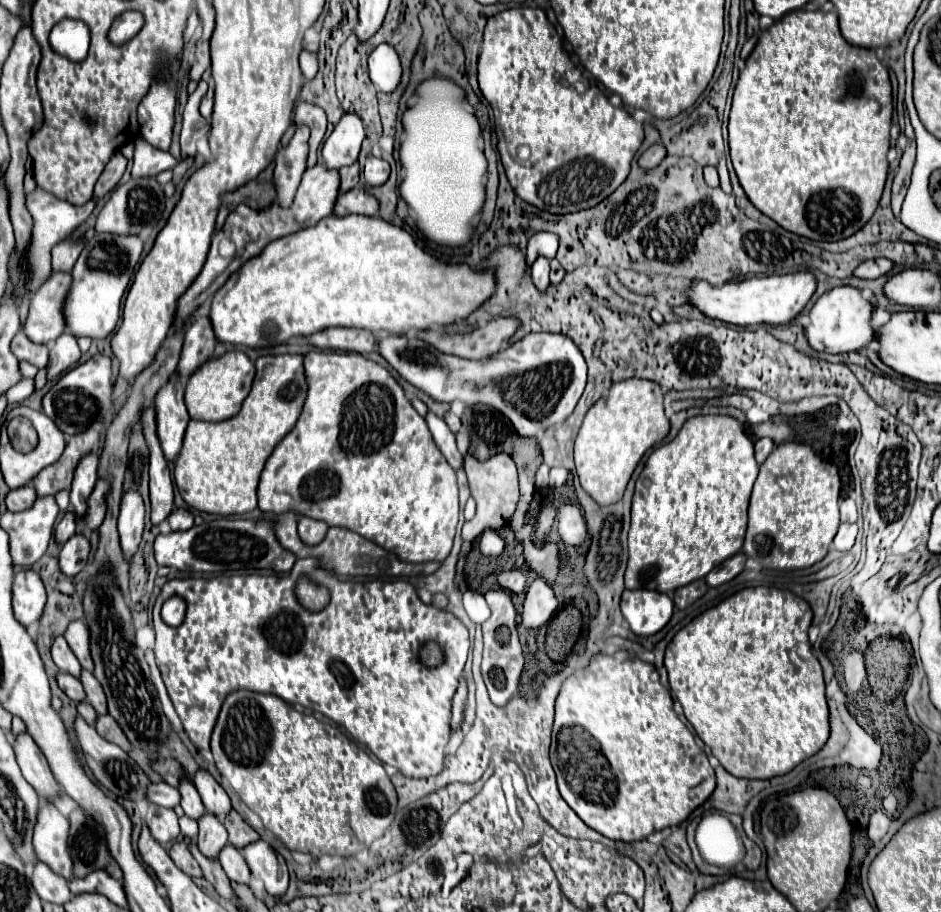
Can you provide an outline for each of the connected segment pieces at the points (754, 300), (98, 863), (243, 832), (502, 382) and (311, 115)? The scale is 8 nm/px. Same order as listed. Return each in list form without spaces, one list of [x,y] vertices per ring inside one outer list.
[[[798,270],[782,276],[760,276],[738,282],[728,282],[720,288],[712,288],[706,282],[694,282],[688,290],[688,300],[698,306],[706,316],[718,318],[736,326],[752,326],[752,324],[788,324],[794,320],[802,308],[810,302],[816,292],[818,280],[808,270]]]
[[[76,808],[70,816],[70,836],[68,846],[74,858],[74,878],[84,878],[90,872],[104,868],[116,880],[122,880],[122,870],[114,858],[110,858],[110,850],[104,840],[104,828],[92,816],[88,816],[82,808]]]
[[[234,808],[230,810],[230,814],[226,814],[224,826],[228,830],[228,842],[232,846],[236,846],[238,850],[242,850],[250,842],[256,842],[258,840],[258,834],[244,822],[244,818]]]
[[[532,332],[482,360],[466,360],[444,354],[416,336],[394,336],[378,340],[378,352],[396,372],[438,402],[460,400],[466,406],[486,404],[502,412],[520,436],[536,436],[538,430],[564,422],[578,404],[588,366],[578,346],[564,334]]]
[[[298,104],[296,112],[294,112],[294,124],[288,128],[288,132],[282,138],[282,146],[286,146],[286,142],[290,142],[292,134],[294,134],[294,126],[308,126],[310,128],[310,152],[308,152],[308,166],[316,164],[316,154],[318,154],[318,146],[326,134],[326,114],[320,106],[316,104]]]

